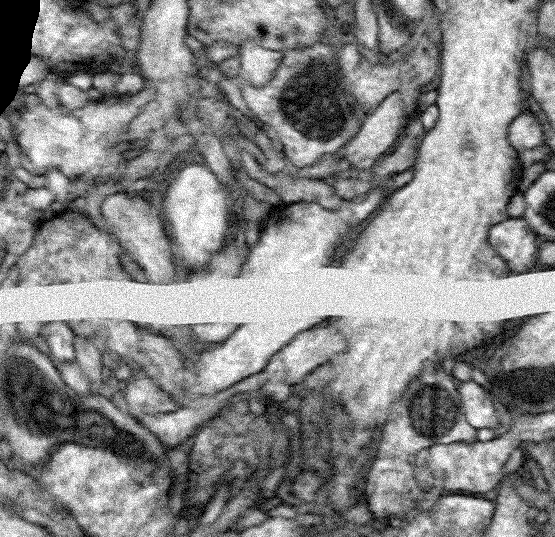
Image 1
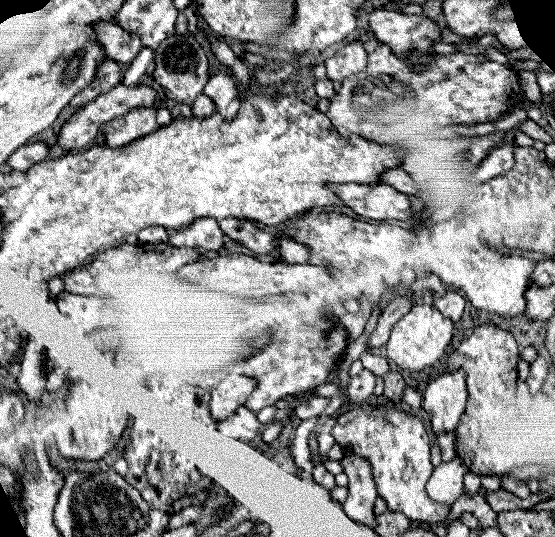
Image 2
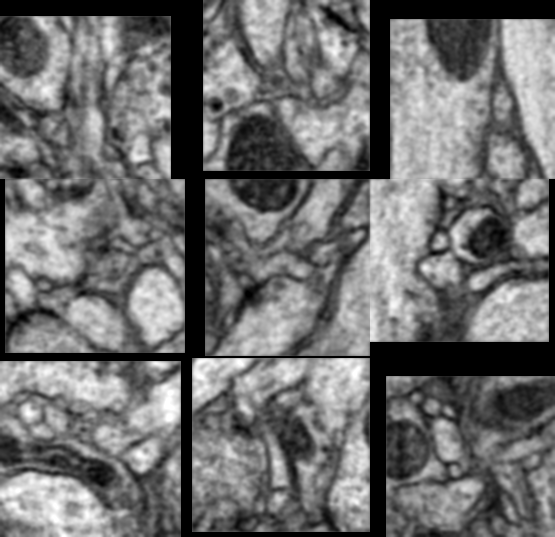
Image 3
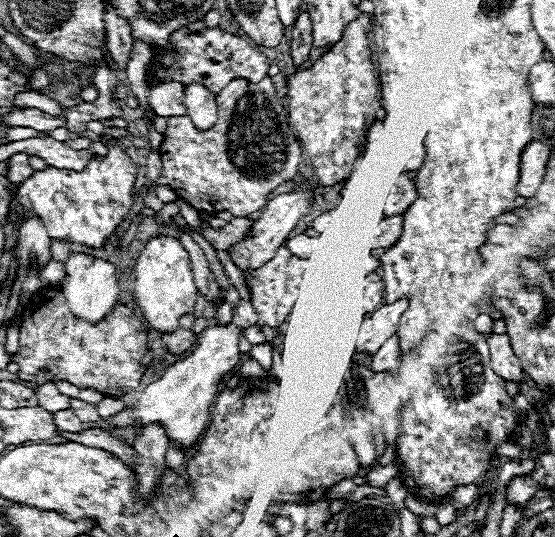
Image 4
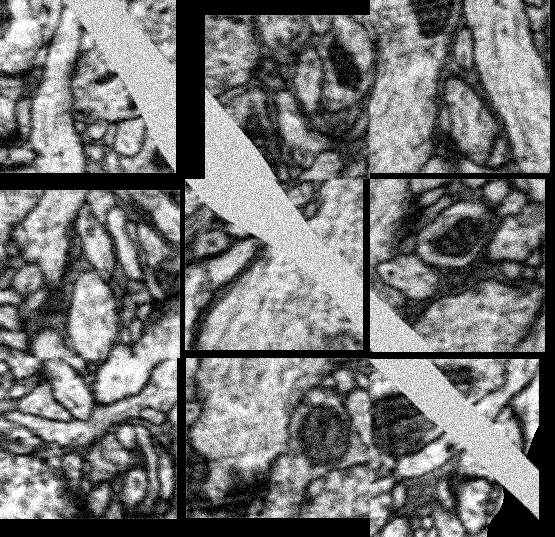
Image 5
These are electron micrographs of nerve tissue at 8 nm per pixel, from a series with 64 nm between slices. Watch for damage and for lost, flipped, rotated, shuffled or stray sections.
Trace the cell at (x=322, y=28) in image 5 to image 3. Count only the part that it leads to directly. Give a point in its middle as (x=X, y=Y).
(x=306, y=33)

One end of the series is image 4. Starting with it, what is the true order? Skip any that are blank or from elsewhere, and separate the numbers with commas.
4, 2, 3, 1, 5

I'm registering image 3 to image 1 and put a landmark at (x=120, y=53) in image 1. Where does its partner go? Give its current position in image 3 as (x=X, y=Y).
(x=51, y=161)

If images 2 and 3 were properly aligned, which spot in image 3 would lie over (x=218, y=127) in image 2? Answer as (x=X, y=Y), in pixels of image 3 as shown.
(x=417, y=248)

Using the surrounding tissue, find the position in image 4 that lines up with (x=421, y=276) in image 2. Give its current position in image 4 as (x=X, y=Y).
(x=223, y=302)

